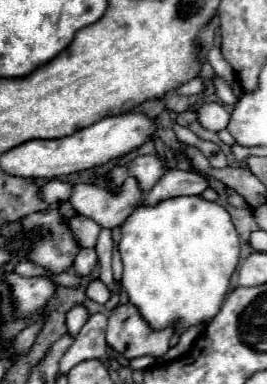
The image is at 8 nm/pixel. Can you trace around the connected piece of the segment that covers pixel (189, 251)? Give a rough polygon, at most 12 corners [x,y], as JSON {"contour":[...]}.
{"contour":[[201,196],[121,226],[121,288],[151,328],[211,320],[239,262]]}

